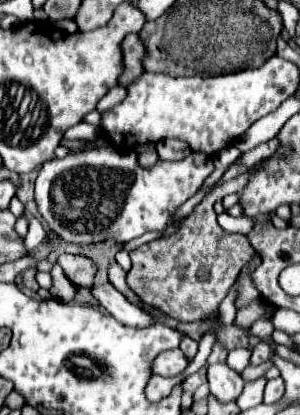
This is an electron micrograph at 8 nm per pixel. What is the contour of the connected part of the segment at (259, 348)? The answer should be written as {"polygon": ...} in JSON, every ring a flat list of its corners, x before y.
{"polygon":[[257,342,255,348,253,348,253,356,251,356,251,364,257,366,261,362,265,362,267,358,273,356,273,348,267,344,267,342]]}

